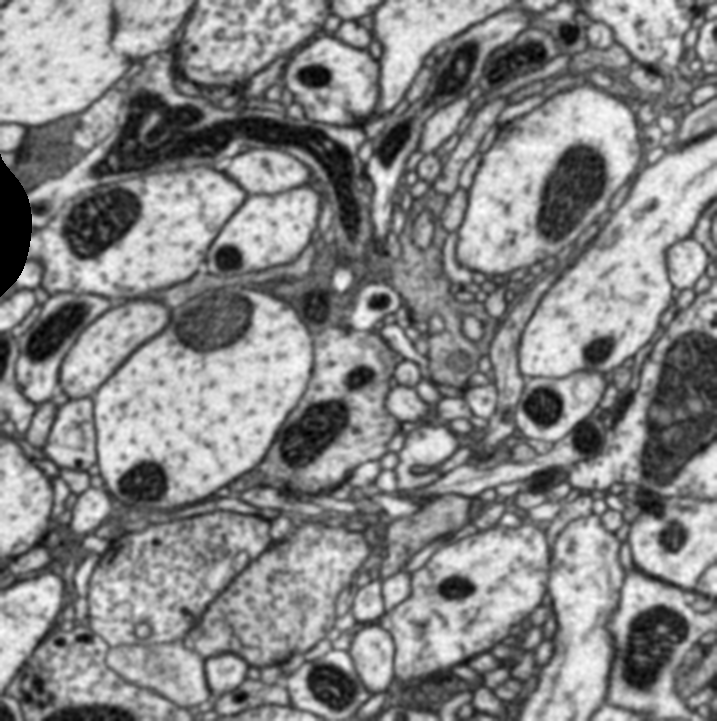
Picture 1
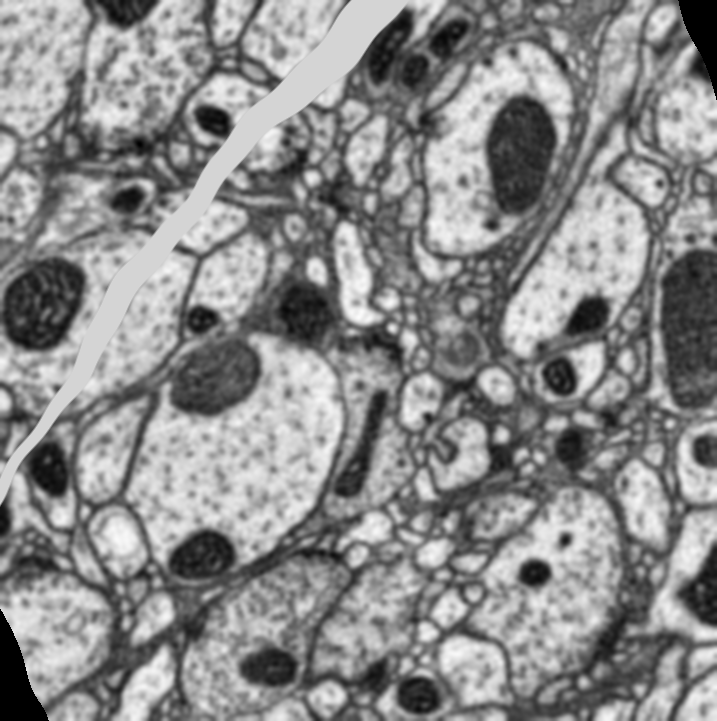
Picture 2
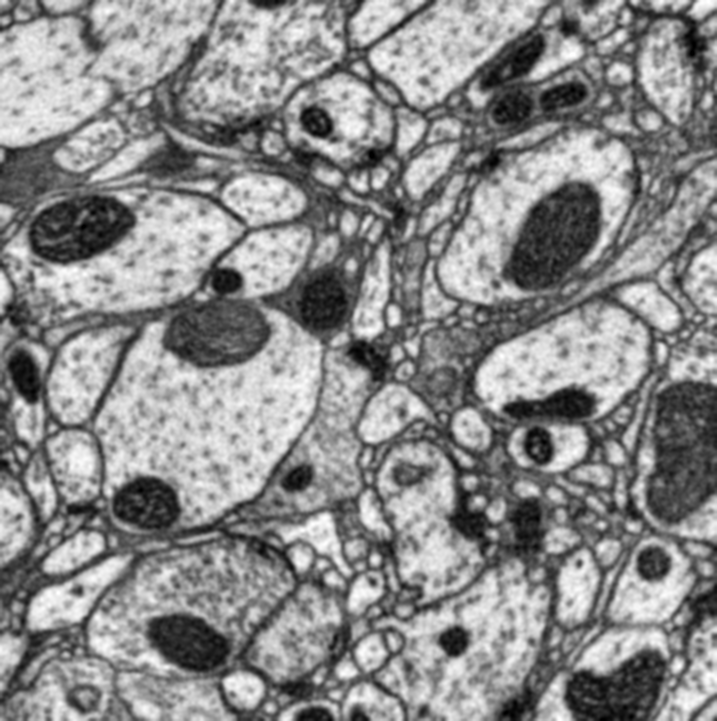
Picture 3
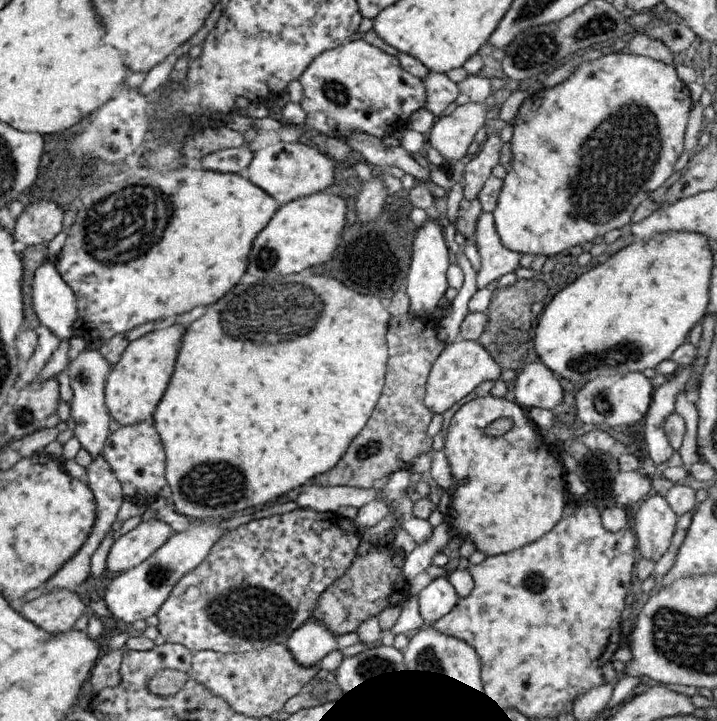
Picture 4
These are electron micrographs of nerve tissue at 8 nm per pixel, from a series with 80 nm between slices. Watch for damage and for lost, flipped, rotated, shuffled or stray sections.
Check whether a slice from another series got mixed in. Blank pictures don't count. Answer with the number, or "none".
none

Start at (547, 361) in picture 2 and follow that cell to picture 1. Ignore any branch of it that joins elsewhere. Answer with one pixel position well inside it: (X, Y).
(549, 409)

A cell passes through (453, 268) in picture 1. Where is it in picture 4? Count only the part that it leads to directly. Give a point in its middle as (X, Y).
(496, 260)

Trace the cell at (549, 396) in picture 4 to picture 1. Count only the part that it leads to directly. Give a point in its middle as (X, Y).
(481, 400)

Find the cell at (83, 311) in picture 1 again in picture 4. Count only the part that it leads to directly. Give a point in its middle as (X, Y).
(87, 373)

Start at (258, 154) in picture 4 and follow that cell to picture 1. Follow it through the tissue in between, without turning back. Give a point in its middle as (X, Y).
(257, 171)

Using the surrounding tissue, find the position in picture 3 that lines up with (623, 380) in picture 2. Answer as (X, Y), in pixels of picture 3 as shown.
(601, 466)

